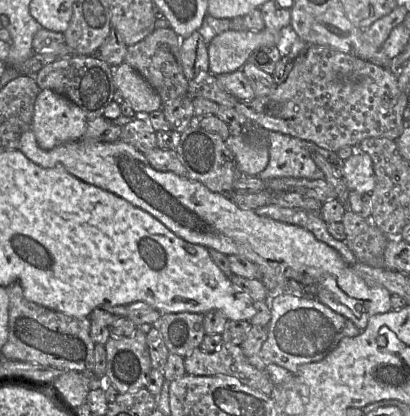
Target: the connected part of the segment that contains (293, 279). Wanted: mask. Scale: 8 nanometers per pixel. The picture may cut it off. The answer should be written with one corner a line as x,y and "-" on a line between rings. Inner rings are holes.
29,129
21,135
18,150
42,168
62,166
83,182
148,212
191,244
247,258
260,269
268,293
277,286
283,294
316,299
351,320
360,331
366,329
373,315
392,310
391,293
386,288
368,286
334,248
317,240
310,231
241,209
227,194
213,192
199,181
158,171
129,143
81,139
44,150

